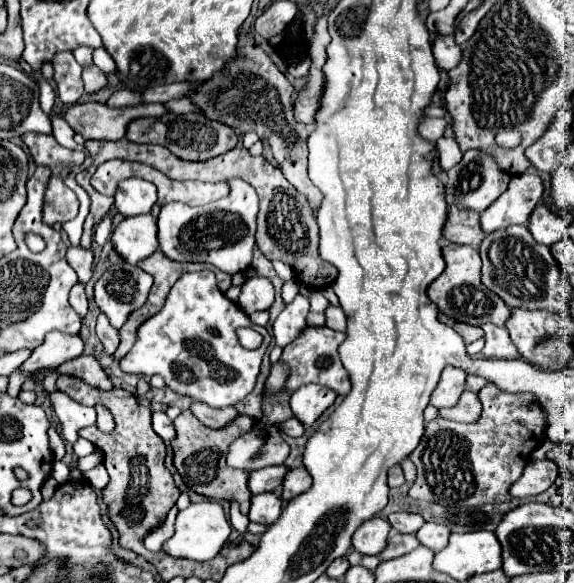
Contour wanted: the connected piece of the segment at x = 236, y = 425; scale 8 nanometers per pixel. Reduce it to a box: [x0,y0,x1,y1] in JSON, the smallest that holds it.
[171,410,255,516]

